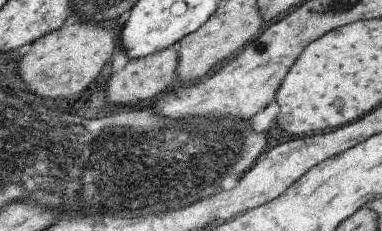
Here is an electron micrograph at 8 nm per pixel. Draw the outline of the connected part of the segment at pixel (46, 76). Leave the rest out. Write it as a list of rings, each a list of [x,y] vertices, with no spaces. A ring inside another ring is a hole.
[[[73,19],[27,47],[26,54],[20,60],[20,64],[18,64],[22,80],[26,82],[28,90],[38,94],[38,96],[46,96],[46,98],[66,98],[66,96],[72,96],[72,94],[88,88],[100,74],[103,66],[112,60],[114,49],[116,48],[115,43],[118,38],[118,29],[112,30],[112,28],[100,26],[99,23],[91,23],[90,21],[77,22]]]

